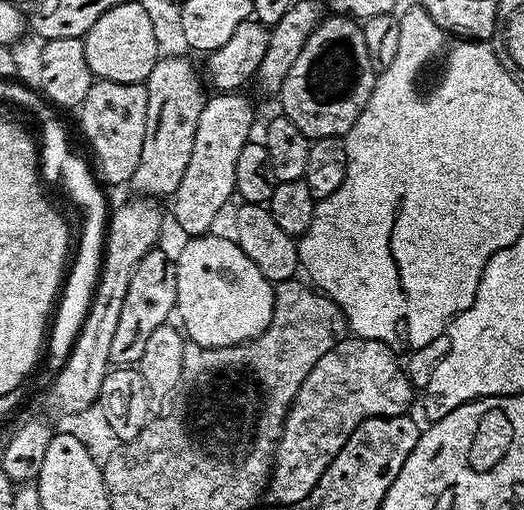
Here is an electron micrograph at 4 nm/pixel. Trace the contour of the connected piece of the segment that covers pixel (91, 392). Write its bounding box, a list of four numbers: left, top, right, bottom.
[51,196,162,414]

